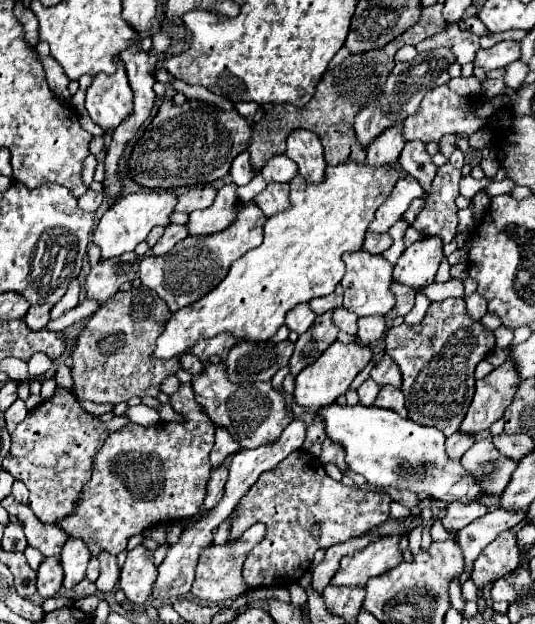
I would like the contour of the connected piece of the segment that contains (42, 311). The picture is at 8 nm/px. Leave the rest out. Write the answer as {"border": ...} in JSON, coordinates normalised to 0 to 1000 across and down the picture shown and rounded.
{"border":[[[86,486],[86,489],[60,489],[60,492],[52,495],[45,514],[52,518],[56,527],[71,530],[71,527],[86,524],[86,518],[93,514],[93,495],[97,495],[93,486]]]}

